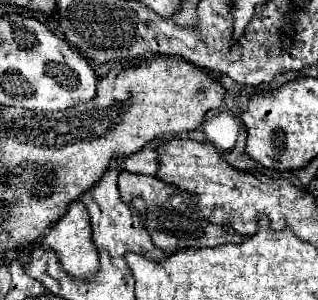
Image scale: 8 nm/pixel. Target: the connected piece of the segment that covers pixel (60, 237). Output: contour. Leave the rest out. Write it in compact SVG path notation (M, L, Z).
M75 201L67 213L49 229L49 233L43 239L43 245L47 249L53 249L59 255L61 267L75 277L81 279L89 279L89 275L93 275L99 269L99 255L95 251L95 245L91 243L91 225L89 225L89 215L85 211L85 207Z

